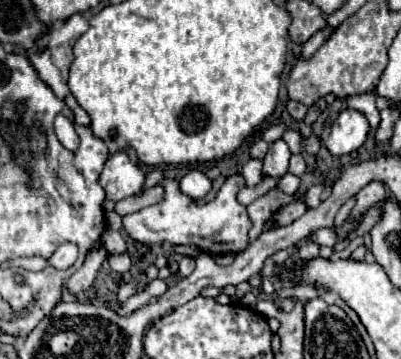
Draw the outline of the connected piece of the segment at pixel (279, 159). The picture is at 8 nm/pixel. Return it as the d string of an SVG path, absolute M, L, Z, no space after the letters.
M278 139L276 143L270 145L266 157L264 157L264 165L262 165L262 175L264 177L274 177L274 179L280 179L286 171L288 171L288 161L290 161L290 149L288 145Z

